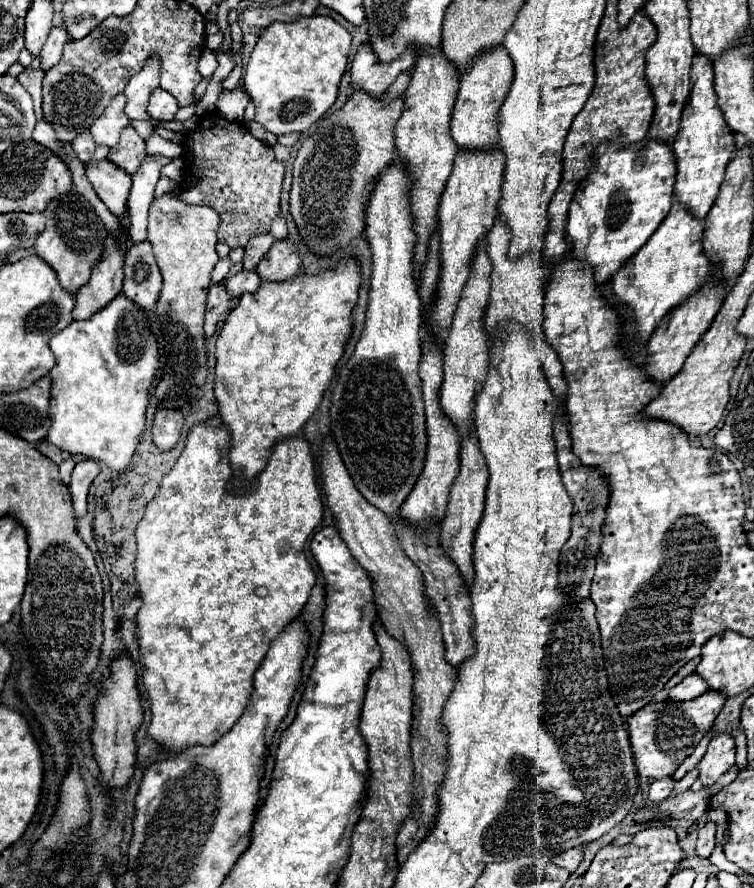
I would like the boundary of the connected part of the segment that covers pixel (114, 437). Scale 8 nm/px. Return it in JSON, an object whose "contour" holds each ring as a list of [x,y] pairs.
{"contour":[[[120,293],[90,319],[72,321],[66,329],[56,333],[50,339],[50,349],[56,355],[56,367],[50,371],[52,427],[46,441],[60,447],[62,451],[68,451],[70,455],[98,459],[106,463],[112,471],[122,471],[140,445],[150,385],[156,377],[156,371],[160,369],[156,335],[152,333],[152,329],[148,329],[144,311]]]}

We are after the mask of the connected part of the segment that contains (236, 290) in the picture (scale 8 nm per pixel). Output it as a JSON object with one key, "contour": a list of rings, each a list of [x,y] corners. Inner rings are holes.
{"contour":[[[242,269],[242,271],[234,273],[234,275],[228,275],[224,285],[228,285],[228,291],[230,291],[234,297],[238,297],[238,295],[242,295],[244,291],[256,291],[258,285],[260,285],[260,277],[258,277],[256,271],[246,271],[246,269]]]}

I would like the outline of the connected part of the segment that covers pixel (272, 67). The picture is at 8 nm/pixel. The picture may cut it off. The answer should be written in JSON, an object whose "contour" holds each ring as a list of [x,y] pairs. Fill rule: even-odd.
{"contour":[[[304,17],[292,23],[272,23],[264,29],[260,35],[242,75],[242,83],[246,93],[256,105],[256,123],[260,123],[266,131],[274,135],[286,135],[286,133],[302,133],[312,123],[316,123],[336,101],[338,87],[342,81],[342,75],[348,65],[348,53],[350,53],[350,41],[352,35],[336,23],[332,17]]]}

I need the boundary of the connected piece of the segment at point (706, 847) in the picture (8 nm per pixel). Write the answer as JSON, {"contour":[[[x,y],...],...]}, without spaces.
{"contour":[[[706,823],[700,831],[698,831],[698,841],[696,841],[696,853],[698,857],[708,857],[714,849],[714,835],[716,835],[716,825],[714,823]]]}

